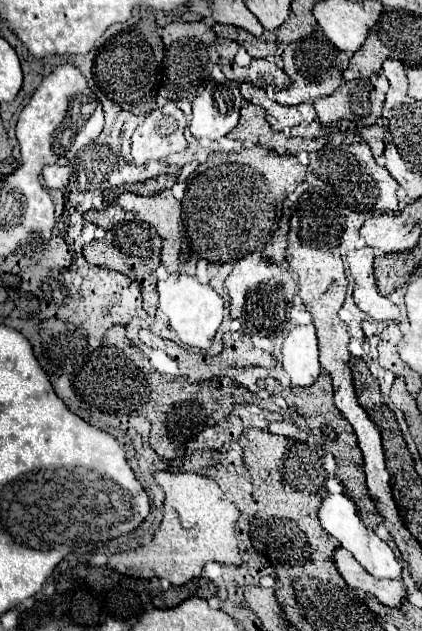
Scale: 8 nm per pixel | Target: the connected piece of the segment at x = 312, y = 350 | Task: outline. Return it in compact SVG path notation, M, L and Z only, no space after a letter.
M312 324L296 326L290 330L290 334L286 336L286 340L282 344L282 368L284 368L284 378L288 378L290 384L300 382L298 387L310 386L320 376L322 368L318 362L318 338L316 338L316 330Z

